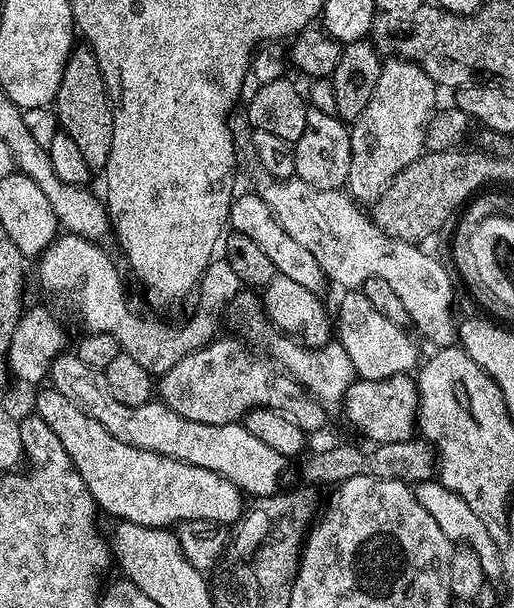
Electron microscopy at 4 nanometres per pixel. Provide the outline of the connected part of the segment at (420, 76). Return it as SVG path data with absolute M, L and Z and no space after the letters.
M396 57L383 61L368 108L349 127L350 167L345 185L349 197L362 204L377 202L395 176L422 157L426 150L426 129L436 110L437 92L434 81L416 63Z

